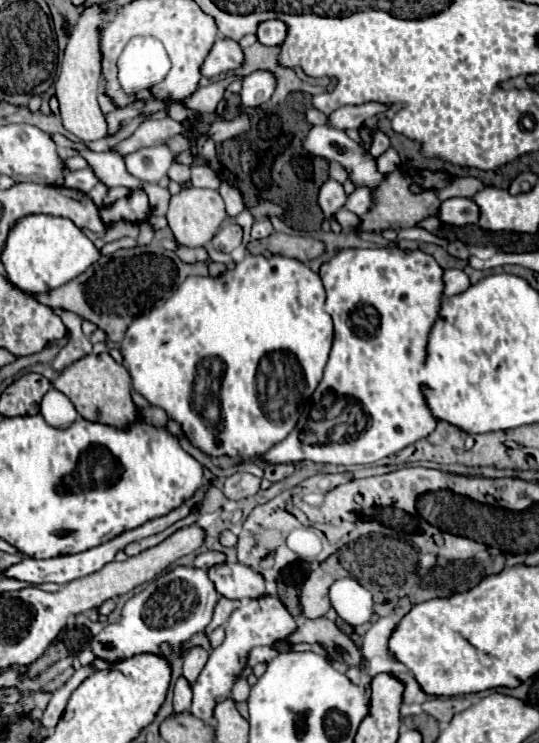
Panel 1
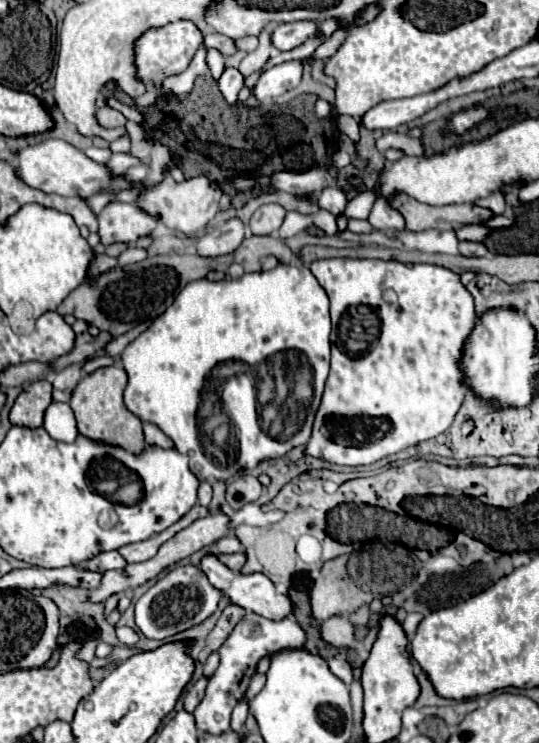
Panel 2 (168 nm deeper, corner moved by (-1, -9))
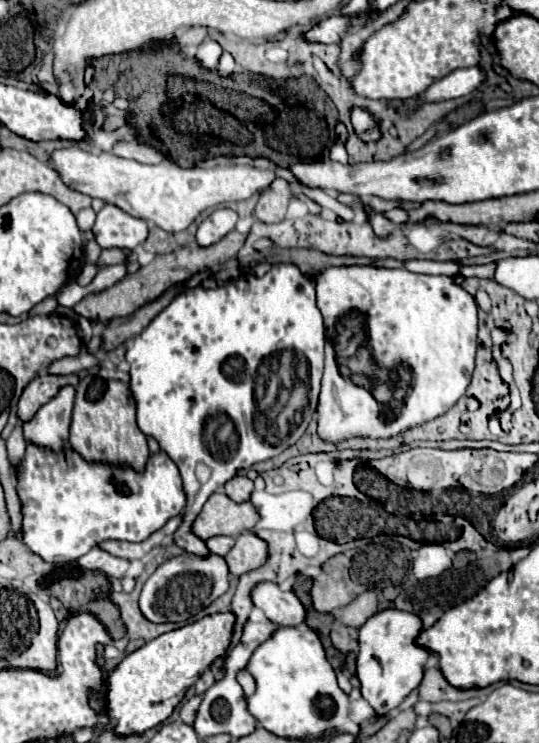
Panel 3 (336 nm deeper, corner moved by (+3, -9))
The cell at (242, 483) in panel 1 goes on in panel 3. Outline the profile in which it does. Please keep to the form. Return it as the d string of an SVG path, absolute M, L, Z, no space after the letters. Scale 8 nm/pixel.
M235 476L235 478L231 478L231 482L227 482L227 486L223 490L231 500L245 502L253 492L253 482L247 476Z

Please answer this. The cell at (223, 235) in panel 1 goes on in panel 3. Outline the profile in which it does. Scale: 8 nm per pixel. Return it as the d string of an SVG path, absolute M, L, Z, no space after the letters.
M217 208L213 210L201 224L197 230L197 242L199 246L211 246L215 242L219 242L227 232L231 232L237 224L237 212L233 212L231 208Z

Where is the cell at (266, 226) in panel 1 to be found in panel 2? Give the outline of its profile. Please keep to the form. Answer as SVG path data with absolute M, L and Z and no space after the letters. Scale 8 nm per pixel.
M277 204L261 206L251 218L251 232L255 236L273 234L283 224L283 218L285 218L285 210L281 206L277 206Z

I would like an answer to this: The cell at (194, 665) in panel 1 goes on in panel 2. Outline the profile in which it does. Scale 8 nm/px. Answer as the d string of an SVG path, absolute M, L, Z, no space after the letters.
M201 676L193 686L189 686L187 694L185 694L185 710L193 712L195 706L201 702L201 698L205 696L205 686L207 686L207 678Z

